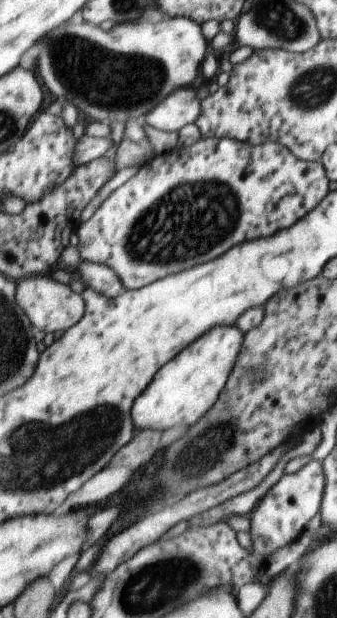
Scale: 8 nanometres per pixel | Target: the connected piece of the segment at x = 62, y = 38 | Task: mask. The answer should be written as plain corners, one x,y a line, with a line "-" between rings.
187,17
161,19
158,23
116,24
110,31
88,23
67,23
47,35
35,47
39,53
37,70
44,83
61,103
73,101
98,122
109,124
113,119
126,123
127,120
142,121
159,103
173,91
195,81
199,65
207,53
207,39
203,37
201,25

